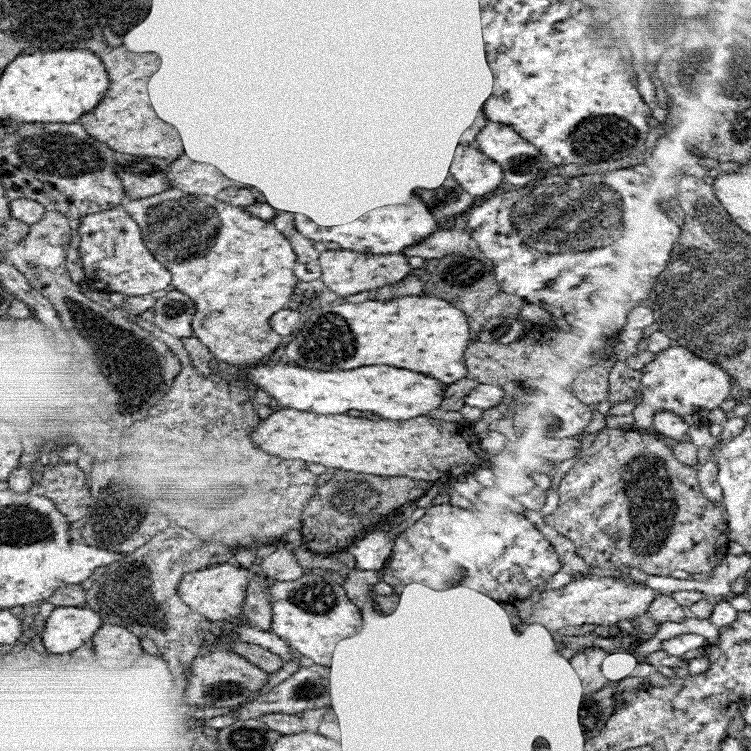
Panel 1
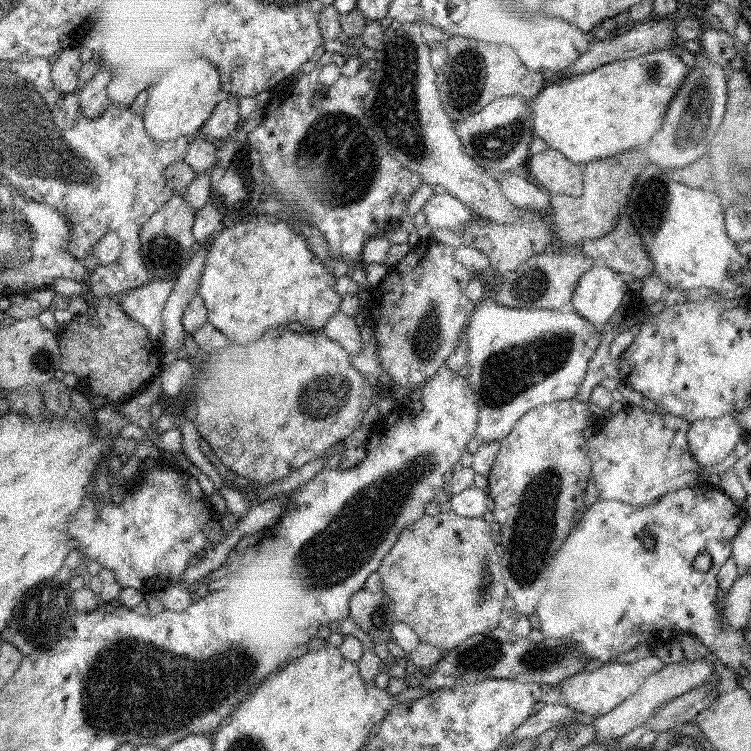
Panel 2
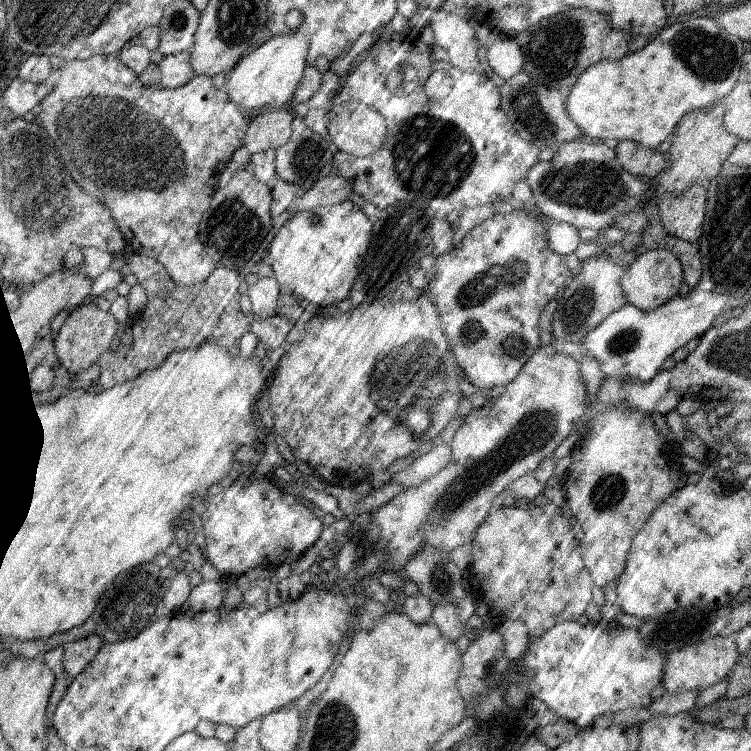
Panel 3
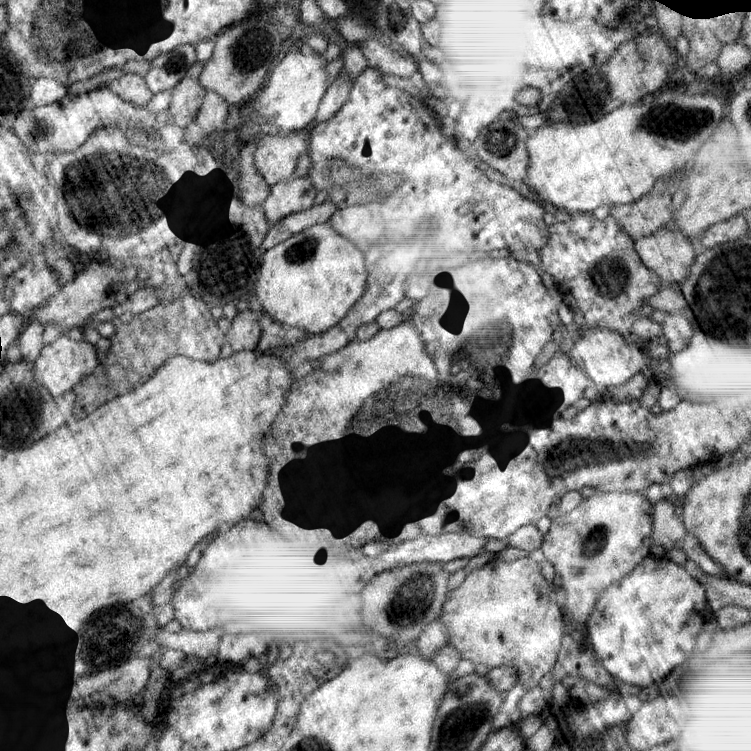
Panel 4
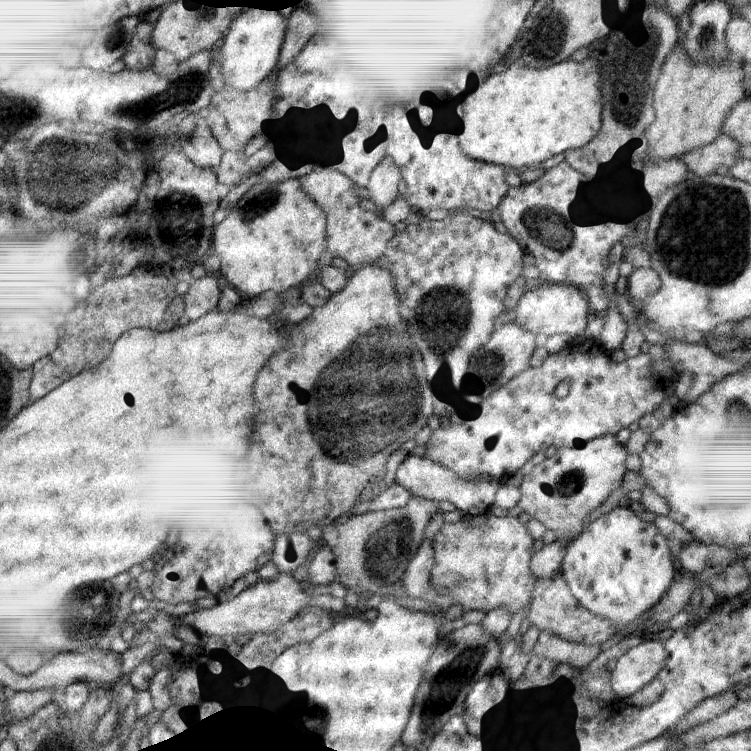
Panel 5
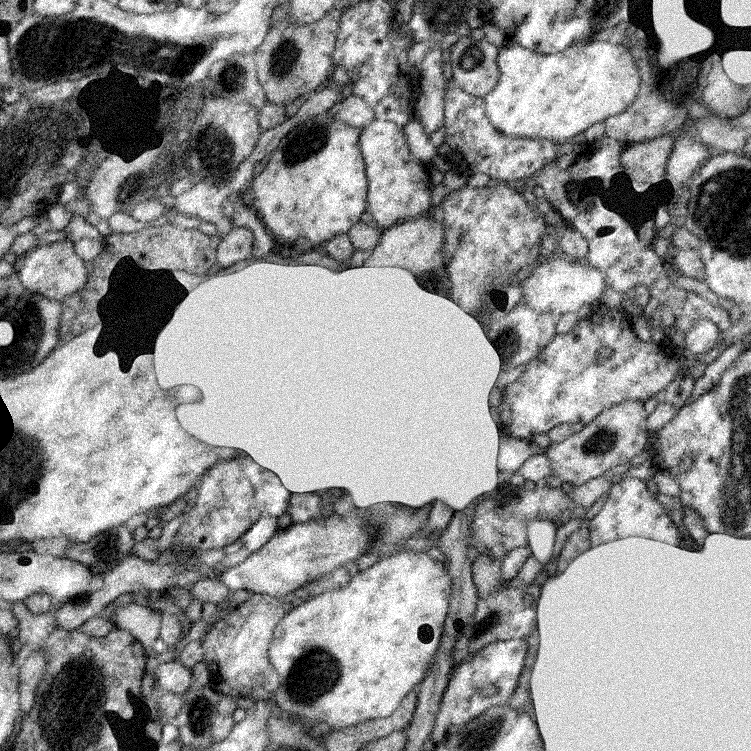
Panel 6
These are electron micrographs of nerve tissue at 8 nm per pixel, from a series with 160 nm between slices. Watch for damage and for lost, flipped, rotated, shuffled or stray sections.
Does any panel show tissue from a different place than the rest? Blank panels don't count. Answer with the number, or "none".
1

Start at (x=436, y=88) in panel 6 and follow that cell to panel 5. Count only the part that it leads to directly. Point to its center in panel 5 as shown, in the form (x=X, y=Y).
(x=383, y=183)

